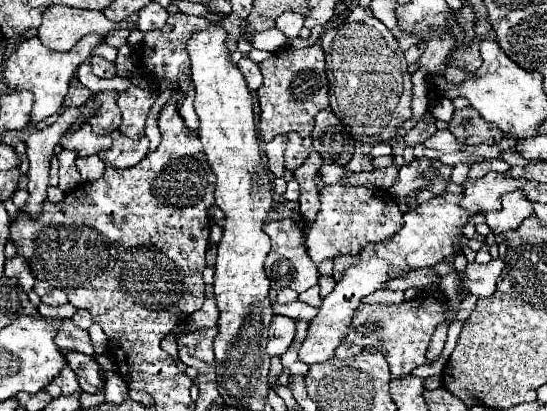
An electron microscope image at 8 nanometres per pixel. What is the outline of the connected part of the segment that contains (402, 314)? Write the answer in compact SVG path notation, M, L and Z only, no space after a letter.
M420 295L412 301L404 301L400 305L362 305L358 313L354 313L354 321L350 323L350 329L342 343L336 347L334 357L336 359L350 359L362 353L364 349L378 349L386 355L386 361L390 365L390 373L394 377L410 375L416 367L426 363L426 351L430 347L430 337L438 323L444 321L442 305L430 297Z

